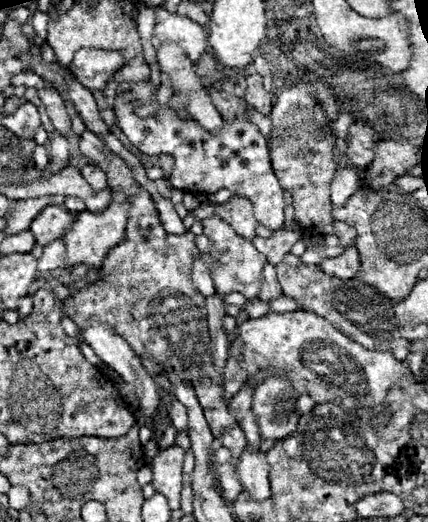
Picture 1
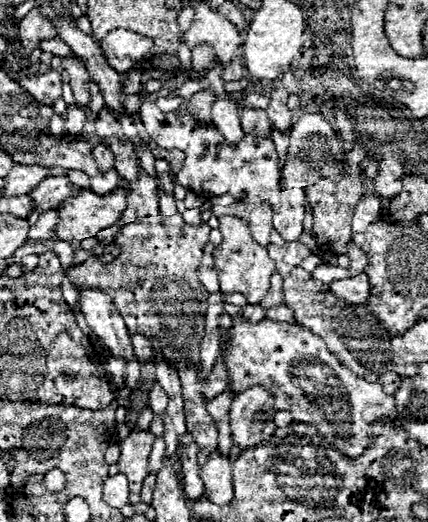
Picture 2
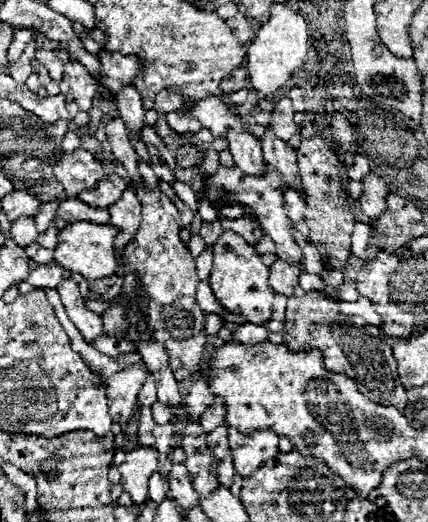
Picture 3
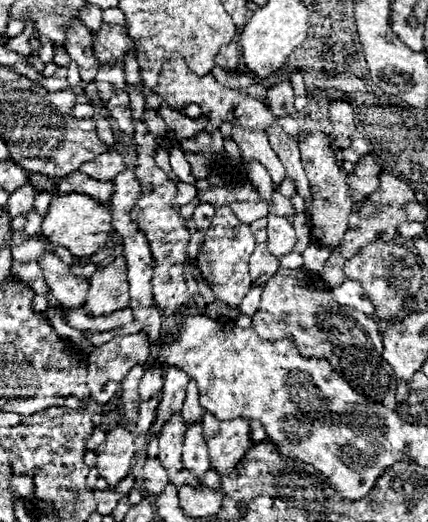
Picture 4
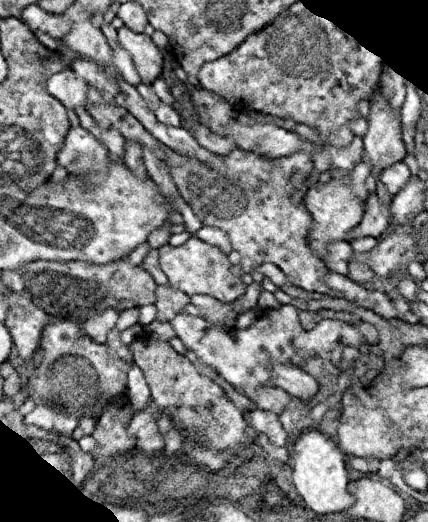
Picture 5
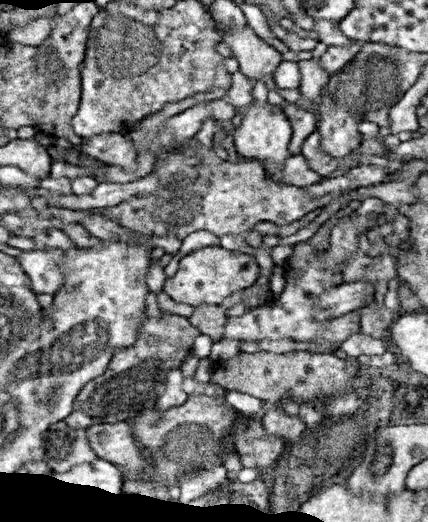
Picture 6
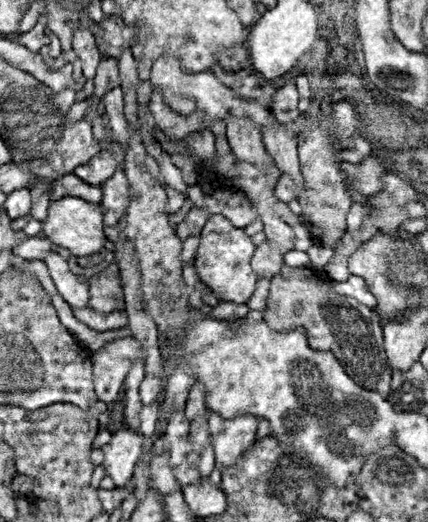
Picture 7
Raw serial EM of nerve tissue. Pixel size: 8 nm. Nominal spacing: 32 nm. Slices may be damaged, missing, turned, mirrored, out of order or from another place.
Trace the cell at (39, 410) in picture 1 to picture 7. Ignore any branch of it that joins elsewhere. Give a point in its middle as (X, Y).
(19, 355)

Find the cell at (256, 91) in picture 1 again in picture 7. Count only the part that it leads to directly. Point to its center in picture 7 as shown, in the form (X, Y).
(284, 104)

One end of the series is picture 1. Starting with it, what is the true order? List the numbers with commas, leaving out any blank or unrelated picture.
1, 2, 5, 6, 3, 7, 4

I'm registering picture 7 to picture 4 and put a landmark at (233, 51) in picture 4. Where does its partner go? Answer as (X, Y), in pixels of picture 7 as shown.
(238, 50)

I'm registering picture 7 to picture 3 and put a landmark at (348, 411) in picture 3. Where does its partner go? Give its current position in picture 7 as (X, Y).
(331, 393)

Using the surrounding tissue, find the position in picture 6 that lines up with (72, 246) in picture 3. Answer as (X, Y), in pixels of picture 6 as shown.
(266, 119)

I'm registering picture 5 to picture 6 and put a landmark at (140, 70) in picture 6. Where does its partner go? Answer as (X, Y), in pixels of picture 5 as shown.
(293, 72)

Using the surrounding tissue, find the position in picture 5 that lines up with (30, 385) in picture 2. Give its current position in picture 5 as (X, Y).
(275, 40)

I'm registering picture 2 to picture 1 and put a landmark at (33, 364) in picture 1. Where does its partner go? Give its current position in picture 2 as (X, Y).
(26, 322)

